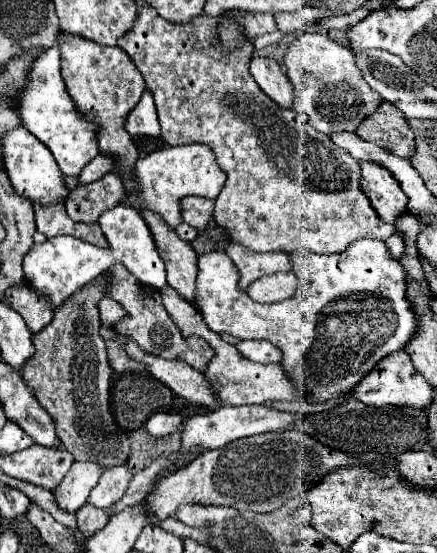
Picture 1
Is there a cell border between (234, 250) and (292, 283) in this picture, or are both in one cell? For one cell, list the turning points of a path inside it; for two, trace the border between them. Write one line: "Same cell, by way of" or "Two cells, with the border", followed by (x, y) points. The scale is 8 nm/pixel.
Two cells, with the border (247, 291), (248, 288), (258, 278), (261, 278), (262, 276), (276, 274), (278, 272), (292, 271)

